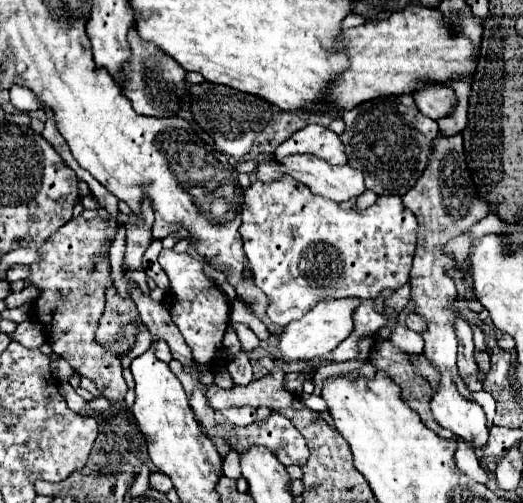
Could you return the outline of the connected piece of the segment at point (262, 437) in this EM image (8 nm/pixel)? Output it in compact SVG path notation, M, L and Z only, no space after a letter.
M271 412L267 420L255 420L245 428L233 426L225 440L239 456L249 446L265 446L277 456L283 466L305 466L305 462L309 460L309 448L305 438L279 412Z

